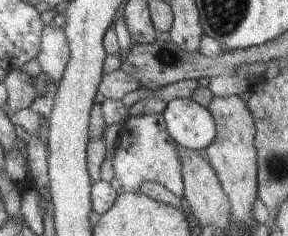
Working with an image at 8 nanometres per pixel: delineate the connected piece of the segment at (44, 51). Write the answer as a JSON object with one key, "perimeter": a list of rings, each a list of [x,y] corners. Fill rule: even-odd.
{"perimeter":[[[51,22],[43,26],[41,35],[41,53],[37,55],[37,63],[42,72],[47,73],[56,83],[61,81],[70,58],[70,49],[63,27]]]}

